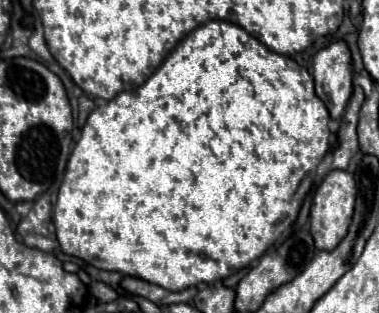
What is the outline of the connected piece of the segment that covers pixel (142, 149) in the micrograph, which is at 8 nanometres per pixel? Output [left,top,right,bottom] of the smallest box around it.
[53,21,329,291]

